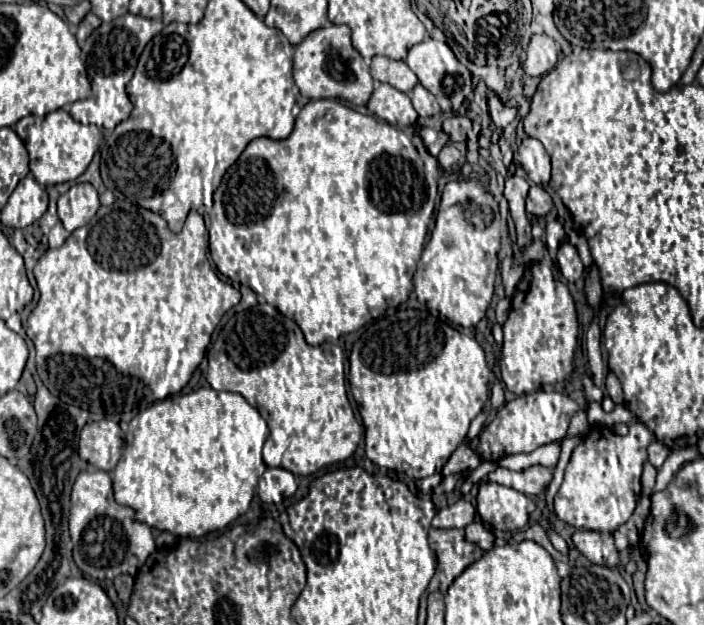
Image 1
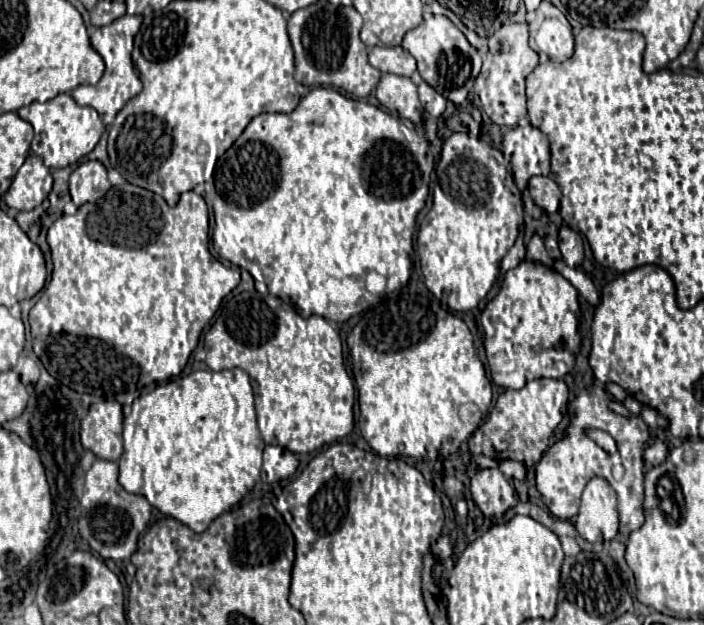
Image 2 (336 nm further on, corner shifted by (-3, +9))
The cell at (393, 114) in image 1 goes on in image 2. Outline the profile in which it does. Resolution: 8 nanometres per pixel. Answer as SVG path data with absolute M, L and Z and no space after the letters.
M383 74L377 84L377 100L389 110L399 114L399 118L419 124L423 118L423 108L417 98L417 86L411 78L397 74Z

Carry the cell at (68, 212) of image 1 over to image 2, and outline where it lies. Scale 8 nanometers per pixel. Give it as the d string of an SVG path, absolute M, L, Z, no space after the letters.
M83 162L69 178L69 194L75 206L99 200L111 188L107 180L107 170L101 162Z

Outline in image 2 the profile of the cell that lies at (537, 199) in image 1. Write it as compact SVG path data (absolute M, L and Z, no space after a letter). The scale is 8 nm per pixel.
M533 176L529 180L529 194L533 202L545 212L557 212L559 208L559 186L547 176Z

